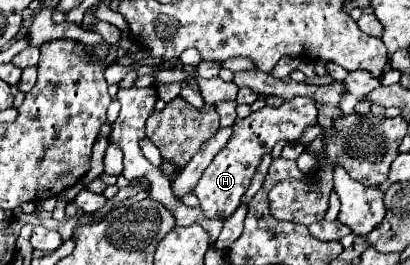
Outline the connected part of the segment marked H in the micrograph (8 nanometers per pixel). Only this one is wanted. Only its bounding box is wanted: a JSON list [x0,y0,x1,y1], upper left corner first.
[192,97,316,219]

